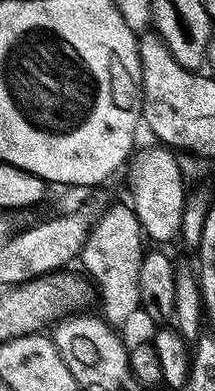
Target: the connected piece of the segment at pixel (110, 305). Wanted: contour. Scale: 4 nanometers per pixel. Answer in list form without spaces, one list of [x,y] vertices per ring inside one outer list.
[[[124,205],[110,206],[99,220],[97,218],[91,224],[85,245],[78,256],[79,263],[84,264],[83,272],[90,278],[98,297],[100,293],[99,312],[113,327],[126,324],[140,309],[138,271],[142,271],[142,259],[145,254],[145,250],[140,249],[140,221],[134,209]]]

